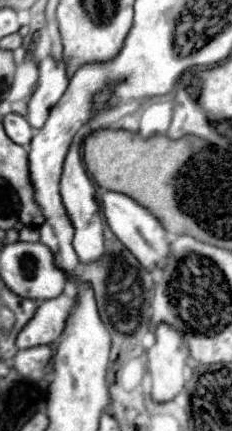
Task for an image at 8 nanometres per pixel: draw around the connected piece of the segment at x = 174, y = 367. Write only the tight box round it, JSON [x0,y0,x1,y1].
[149,323,189,403]

